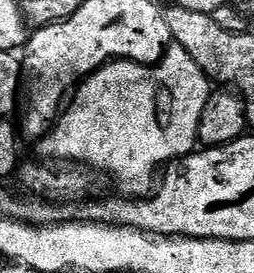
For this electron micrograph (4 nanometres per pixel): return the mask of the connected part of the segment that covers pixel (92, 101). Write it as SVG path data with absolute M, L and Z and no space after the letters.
M171 43L165 56L153 66L136 64L133 60L113 61L108 70L93 72L78 85L54 127L37 141L38 156L54 162L73 162L87 169L95 168L98 172L110 172L111 178L123 188L119 188L123 193L145 198L146 176L151 176L150 168L157 168L154 160L164 166L169 160L181 160L195 151L200 114L211 91L211 81L202 73L202 68L192 62L192 54L176 43Z

